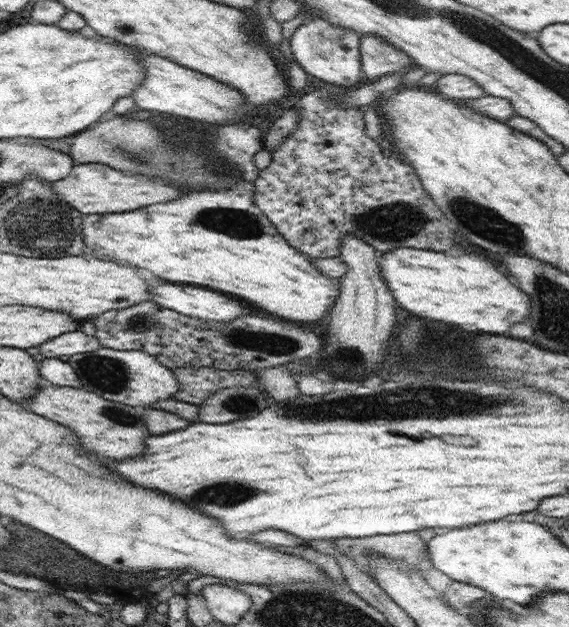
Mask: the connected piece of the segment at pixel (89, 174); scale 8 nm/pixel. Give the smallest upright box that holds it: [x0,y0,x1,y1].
[51,163,180,214]

